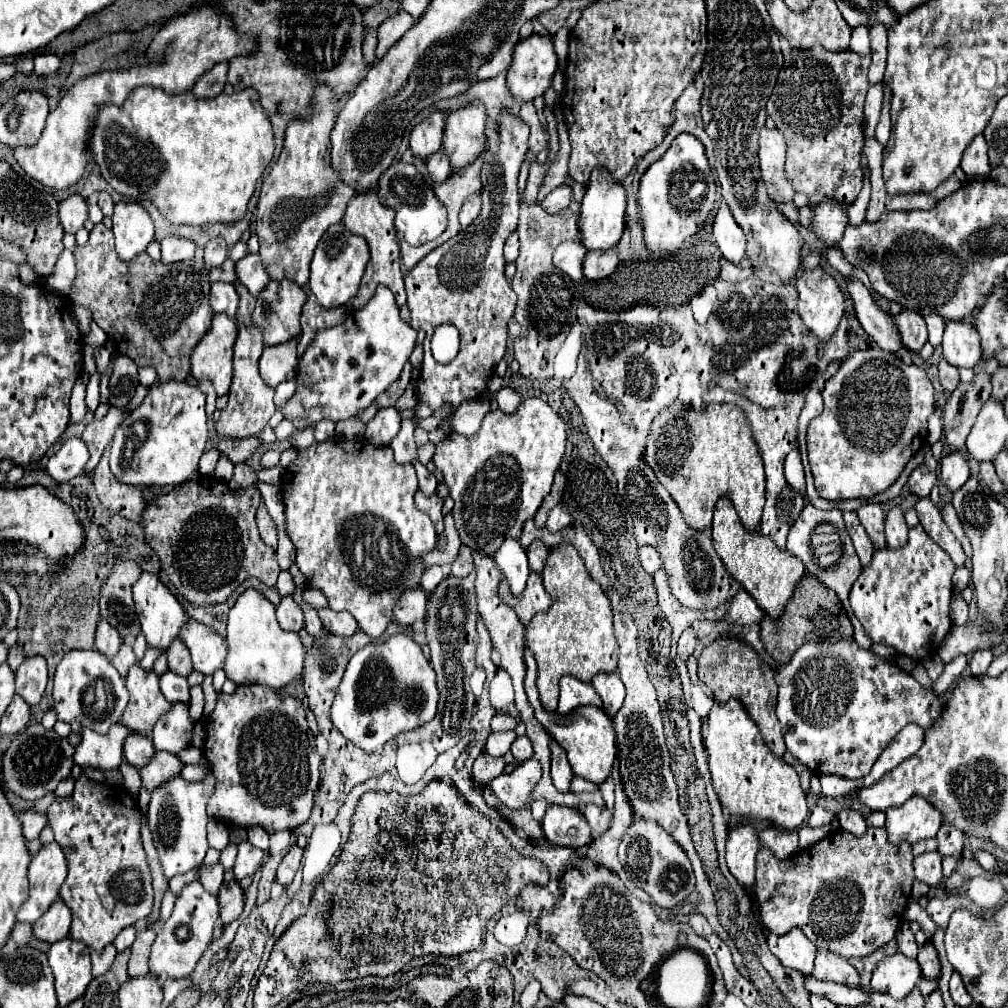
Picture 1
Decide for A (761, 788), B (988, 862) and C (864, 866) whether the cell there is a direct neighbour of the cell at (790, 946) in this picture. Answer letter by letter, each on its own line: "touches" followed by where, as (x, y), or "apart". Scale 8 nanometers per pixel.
A: apart
B: apart
C: touches (791, 929)

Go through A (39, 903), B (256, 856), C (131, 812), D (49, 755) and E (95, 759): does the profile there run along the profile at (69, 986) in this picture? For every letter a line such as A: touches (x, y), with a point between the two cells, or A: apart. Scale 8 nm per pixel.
A: apart
B: apart
C: touches (79, 940)
D: apart
E: apart

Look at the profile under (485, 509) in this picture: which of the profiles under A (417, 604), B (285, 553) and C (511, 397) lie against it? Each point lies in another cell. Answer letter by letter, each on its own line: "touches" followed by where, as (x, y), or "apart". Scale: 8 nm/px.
A: apart
B: apart
C: touches (511, 413)

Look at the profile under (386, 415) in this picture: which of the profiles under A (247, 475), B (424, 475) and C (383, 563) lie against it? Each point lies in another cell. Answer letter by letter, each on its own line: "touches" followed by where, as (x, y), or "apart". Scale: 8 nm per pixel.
A: apart
B: apart
C: touches (375, 444)

